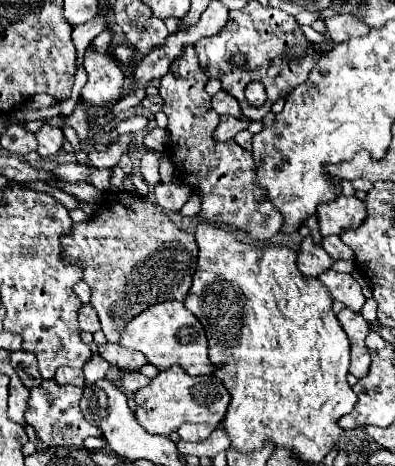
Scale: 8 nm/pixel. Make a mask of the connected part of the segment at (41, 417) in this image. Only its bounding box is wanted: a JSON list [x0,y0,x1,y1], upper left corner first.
[25,379,101,447]

